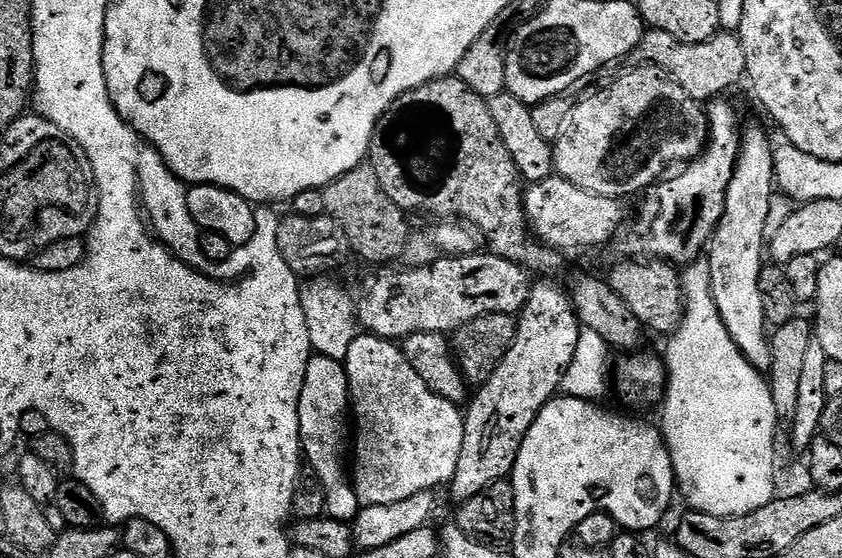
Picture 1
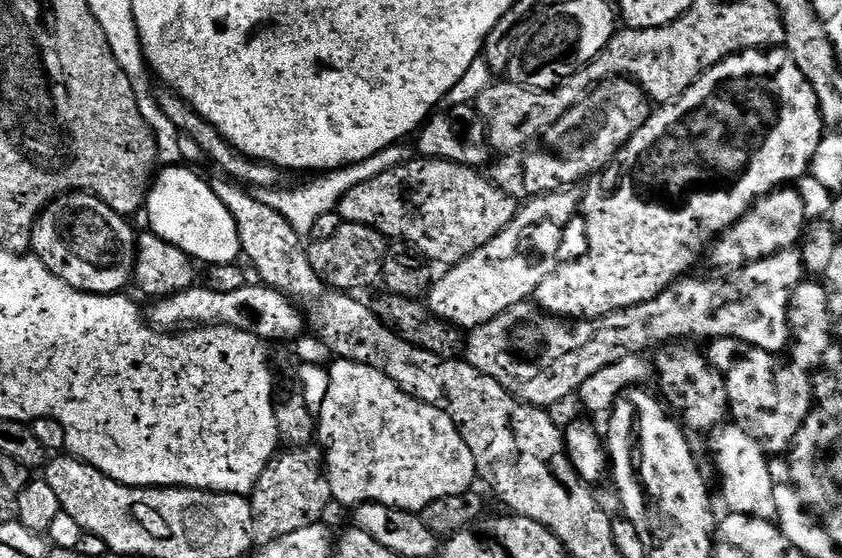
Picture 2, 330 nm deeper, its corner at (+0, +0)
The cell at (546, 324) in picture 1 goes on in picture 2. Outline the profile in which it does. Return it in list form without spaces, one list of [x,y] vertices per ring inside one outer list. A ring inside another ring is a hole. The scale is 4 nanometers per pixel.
[[[783,46],[748,48],[735,56],[727,56],[713,68],[705,70],[680,95],[677,101],[657,107],[644,123],[639,125],[631,136],[627,137],[618,159],[599,173],[596,179],[600,180],[593,179],[591,181],[593,184],[589,186],[588,193],[585,191],[582,196],[583,211],[588,211],[584,216],[584,224],[588,227],[588,256],[580,256],[577,260],[568,260],[565,264],[557,263],[551,274],[542,278],[534,297],[535,303],[539,304],[545,312],[554,316],[599,318],[654,299],[659,292],[665,292],[671,284],[675,284],[687,273],[684,271],[691,266],[698,254],[697,251],[704,243],[707,245],[713,238],[719,237],[725,228],[732,227],[761,196],[766,196],[769,192],[774,192],[789,182],[796,182],[792,180],[798,179],[803,172],[805,175],[812,167],[812,159],[825,132],[826,125],[823,118],[820,117],[818,98],[814,94],[810,82],[806,82],[802,70],[798,70],[798,66],[787,48]]]

